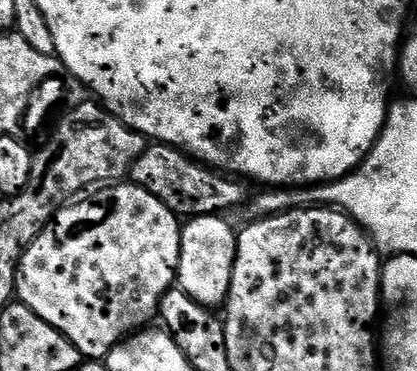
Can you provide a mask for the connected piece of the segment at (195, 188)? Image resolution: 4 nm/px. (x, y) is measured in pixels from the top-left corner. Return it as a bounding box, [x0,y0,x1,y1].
[130,143,250,219]

